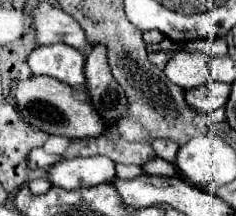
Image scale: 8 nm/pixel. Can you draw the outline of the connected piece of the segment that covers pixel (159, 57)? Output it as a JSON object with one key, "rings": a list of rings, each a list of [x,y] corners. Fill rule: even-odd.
{"rings":[[[157,50],[157,52],[149,52],[149,60],[159,68],[159,70],[163,70],[165,68],[165,64],[169,62],[169,58],[171,58],[173,54],[171,52],[165,52],[165,50]]]}

